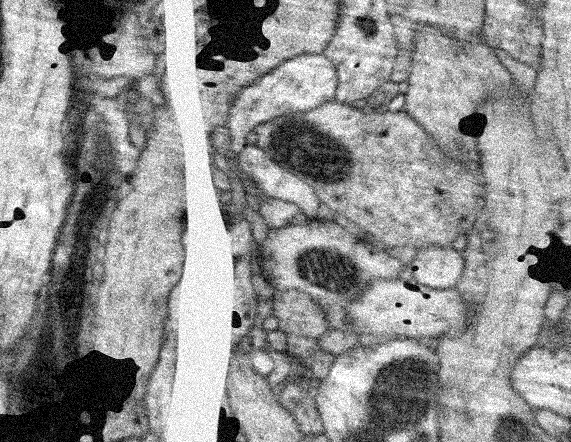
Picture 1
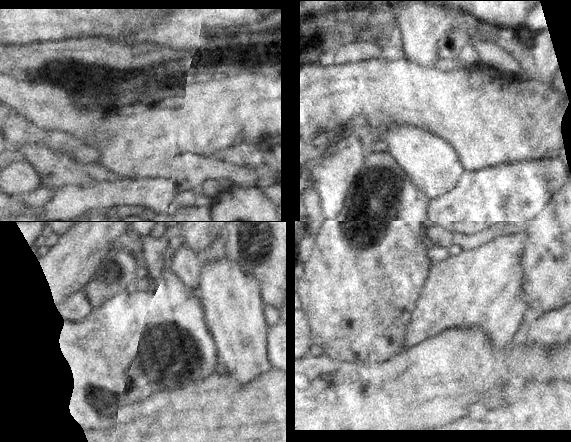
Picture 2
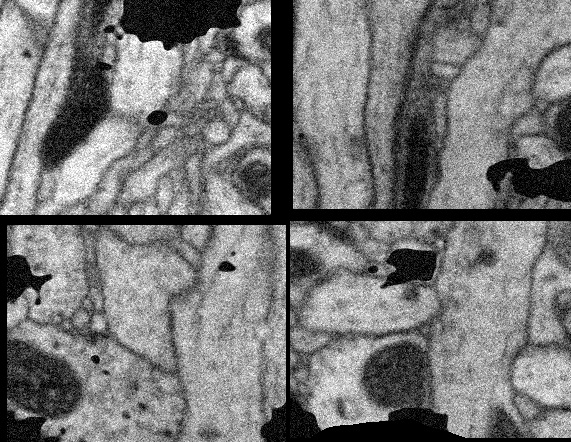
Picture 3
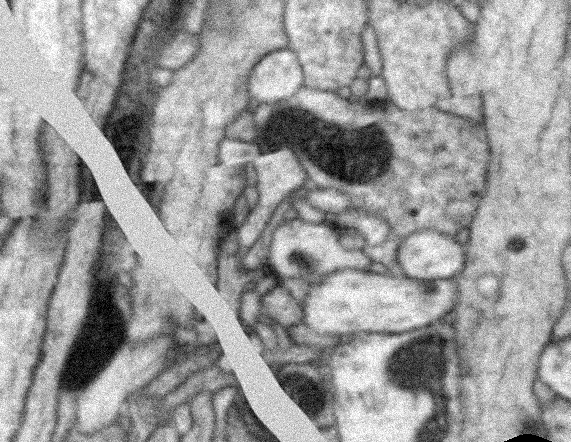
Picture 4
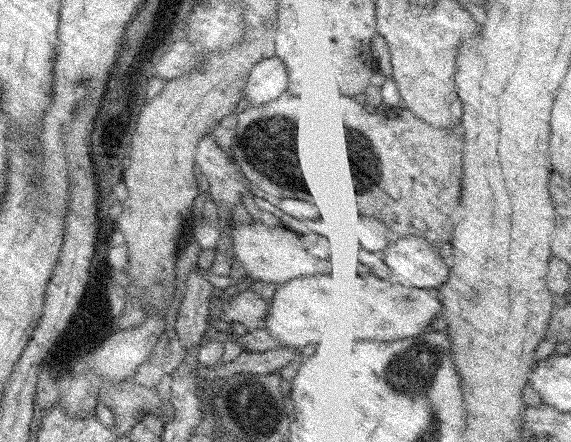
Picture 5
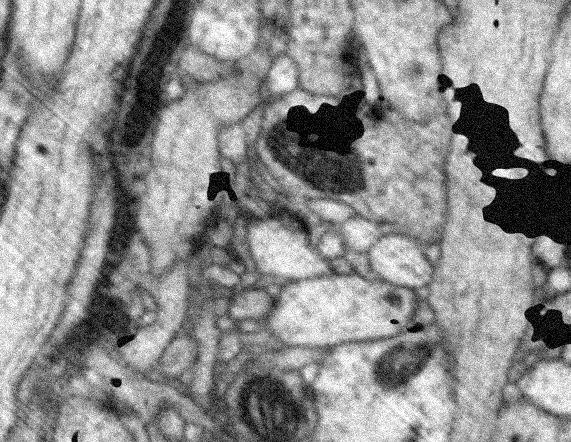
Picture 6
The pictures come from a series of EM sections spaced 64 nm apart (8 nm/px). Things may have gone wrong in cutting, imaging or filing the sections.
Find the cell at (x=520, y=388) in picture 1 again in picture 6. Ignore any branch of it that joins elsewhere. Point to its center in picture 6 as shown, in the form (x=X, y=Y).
(x=559, y=389)

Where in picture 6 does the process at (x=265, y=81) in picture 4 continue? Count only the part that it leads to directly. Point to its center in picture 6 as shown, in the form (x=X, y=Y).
(x=284, y=77)

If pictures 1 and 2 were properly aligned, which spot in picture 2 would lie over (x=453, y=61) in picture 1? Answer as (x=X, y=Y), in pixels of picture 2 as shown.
(x=491, y=295)

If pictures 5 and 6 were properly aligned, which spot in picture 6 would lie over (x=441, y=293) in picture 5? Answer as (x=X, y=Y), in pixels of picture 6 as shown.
(x=427, y=294)

